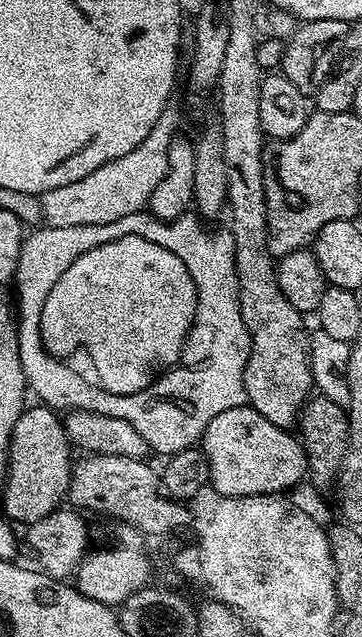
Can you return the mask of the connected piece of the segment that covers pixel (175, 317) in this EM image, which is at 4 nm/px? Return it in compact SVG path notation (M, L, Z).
M125 235L101 247L93 247L93 251L85 251L85 255L76 259L73 267L53 283L53 291L49 291L45 307L41 307L39 330L48 353L64 355L80 345L87 349L95 364L98 384L110 393L129 395L141 391L164 371L180 364L187 334L194 323L195 284L185 263L181 263L173 251L157 247L157 243L149 243L149 239Z

